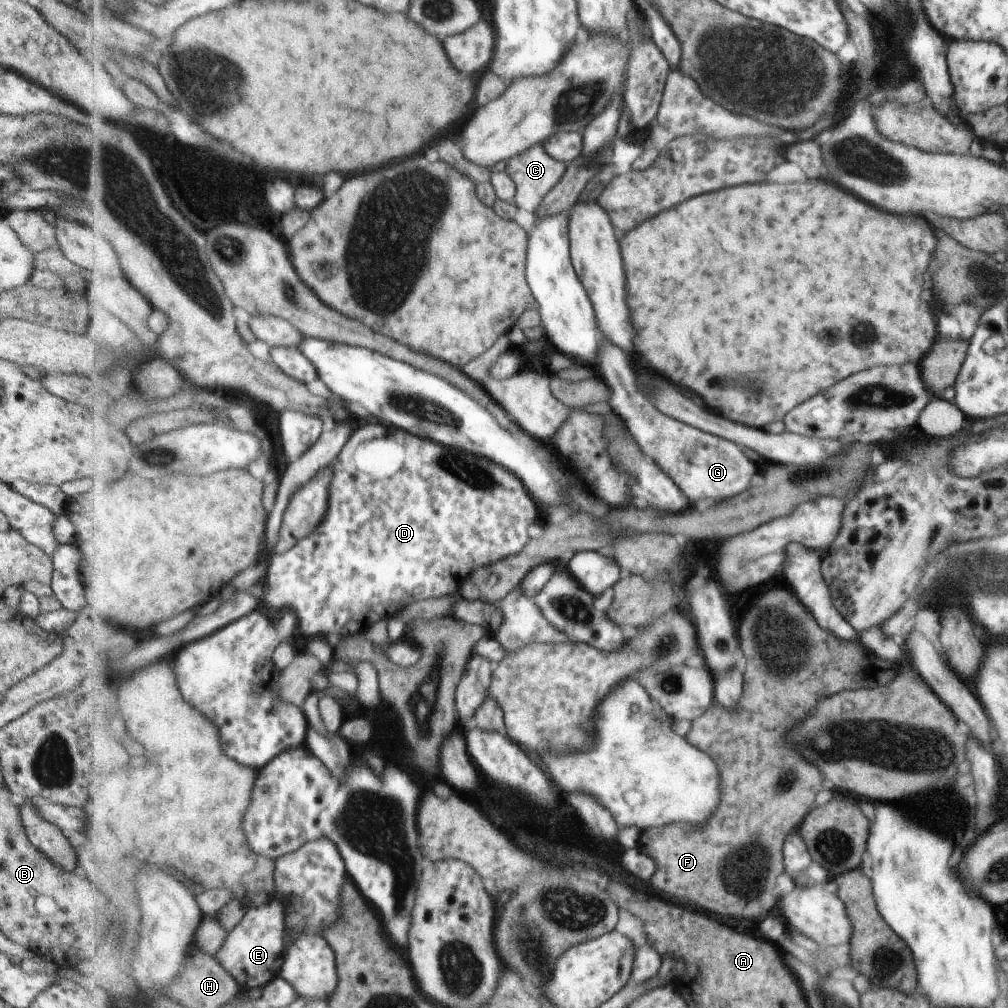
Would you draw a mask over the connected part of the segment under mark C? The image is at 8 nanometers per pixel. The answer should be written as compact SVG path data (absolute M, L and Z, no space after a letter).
M542 144L532 146L508 161L506 171L517 187L516 208L535 212L568 169L555 160Z

